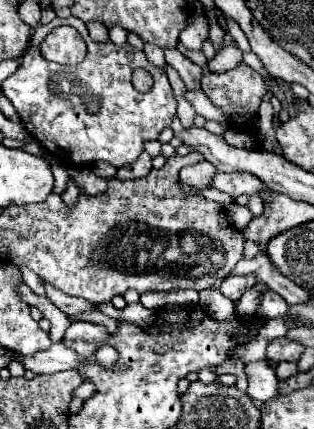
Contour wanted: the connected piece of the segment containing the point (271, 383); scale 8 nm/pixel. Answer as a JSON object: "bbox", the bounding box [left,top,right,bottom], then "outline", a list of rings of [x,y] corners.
{"bbox":[245,360,277,402],"outline":[[[261,360],[261,362],[249,362],[245,366],[245,372],[247,372],[247,380],[249,380],[249,386],[247,386],[247,394],[255,400],[261,400],[261,402],[267,402],[271,400],[277,392],[277,376],[275,376],[275,368]]]}

